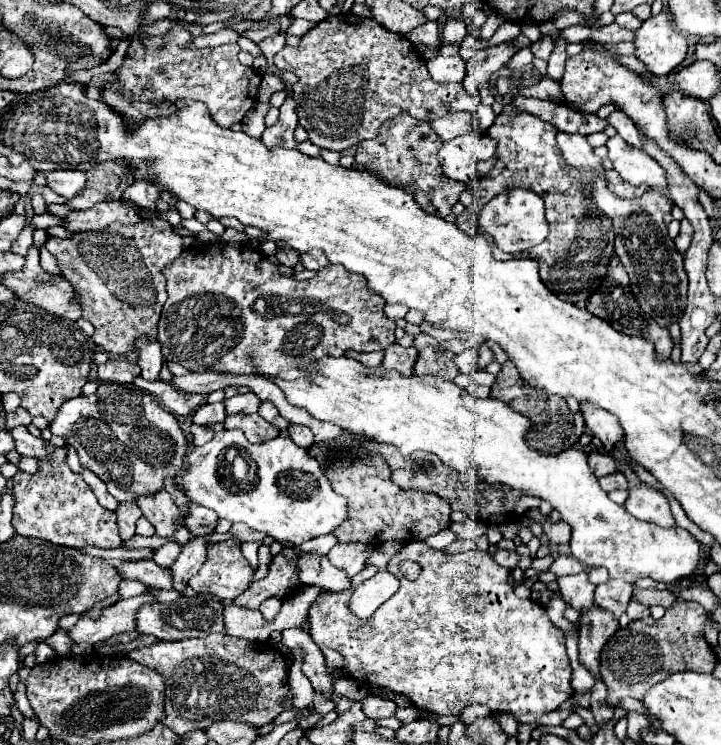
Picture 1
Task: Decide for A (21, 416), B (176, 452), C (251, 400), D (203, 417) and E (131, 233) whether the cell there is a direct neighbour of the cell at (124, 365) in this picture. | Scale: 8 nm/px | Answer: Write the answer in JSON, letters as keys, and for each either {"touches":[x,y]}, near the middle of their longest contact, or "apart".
{"A":"apart","B":{"touches":[116,382]},"C":"apart","D":"apart","E":{"touches":[121,356]}}

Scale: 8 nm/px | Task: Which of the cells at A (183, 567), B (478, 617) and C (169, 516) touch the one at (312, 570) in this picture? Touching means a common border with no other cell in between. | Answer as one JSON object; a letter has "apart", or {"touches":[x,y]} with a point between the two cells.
{"A":"apart","B":{"touches":[337,590]},"C":"apart"}

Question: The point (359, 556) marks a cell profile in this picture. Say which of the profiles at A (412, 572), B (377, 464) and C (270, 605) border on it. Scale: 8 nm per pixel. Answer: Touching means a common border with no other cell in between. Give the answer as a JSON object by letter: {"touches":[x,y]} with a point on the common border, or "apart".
{"A":"apart","B":{"touches":[356,542]},"C":"apart"}

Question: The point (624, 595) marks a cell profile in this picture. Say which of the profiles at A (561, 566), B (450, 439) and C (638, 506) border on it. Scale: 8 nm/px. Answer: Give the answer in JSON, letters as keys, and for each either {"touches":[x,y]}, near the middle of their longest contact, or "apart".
{"A":"apart","B":{"touches":[622,579]},"C":"apart"}

